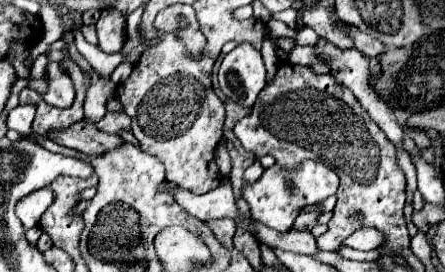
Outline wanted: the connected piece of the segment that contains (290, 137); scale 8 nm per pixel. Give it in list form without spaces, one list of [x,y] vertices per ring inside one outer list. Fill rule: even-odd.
[[[279,63],[279,69],[269,83],[257,97],[257,103],[251,107],[251,113],[243,117],[235,129],[235,137],[241,141],[245,151],[251,151],[255,157],[273,155],[277,165],[281,167],[295,167],[303,159],[321,161],[327,167],[339,171],[339,195],[337,205],[333,211],[333,219],[329,221],[327,233],[323,233],[317,239],[317,247],[321,251],[335,251],[343,239],[360,228],[360,224],[367,227],[375,227],[387,237],[385,247],[399,247],[409,245],[409,233],[407,223],[403,219],[403,207],[405,207],[405,175],[397,163],[397,151],[395,145],[385,137],[385,133],[379,129],[379,125],[369,117],[369,113],[359,105],[357,97],[351,93],[351,89],[343,87],[335,81],[333,75],[317,75],[311,67],[305,65],[289,65]],[[356,213],[361,214],[361,221],[355,220]]]

